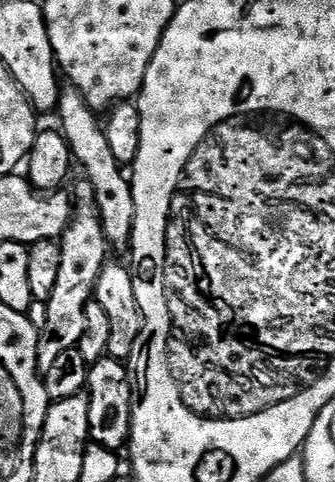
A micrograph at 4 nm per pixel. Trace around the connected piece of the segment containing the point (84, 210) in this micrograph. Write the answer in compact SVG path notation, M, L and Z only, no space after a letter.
M80 178L76 184L72 218L58 243L62 250L62 266L58 270L58 283L54 286L54 294L50 294L47 301L46 324L40 332L38 346L38 370L42 374L48 373L50 366L54 366L58 354L79 345L81 337L84 336L86 309L89 307L87 304L93 299L98 274L109 259L110 245L104 235L94 190L86 178Z

